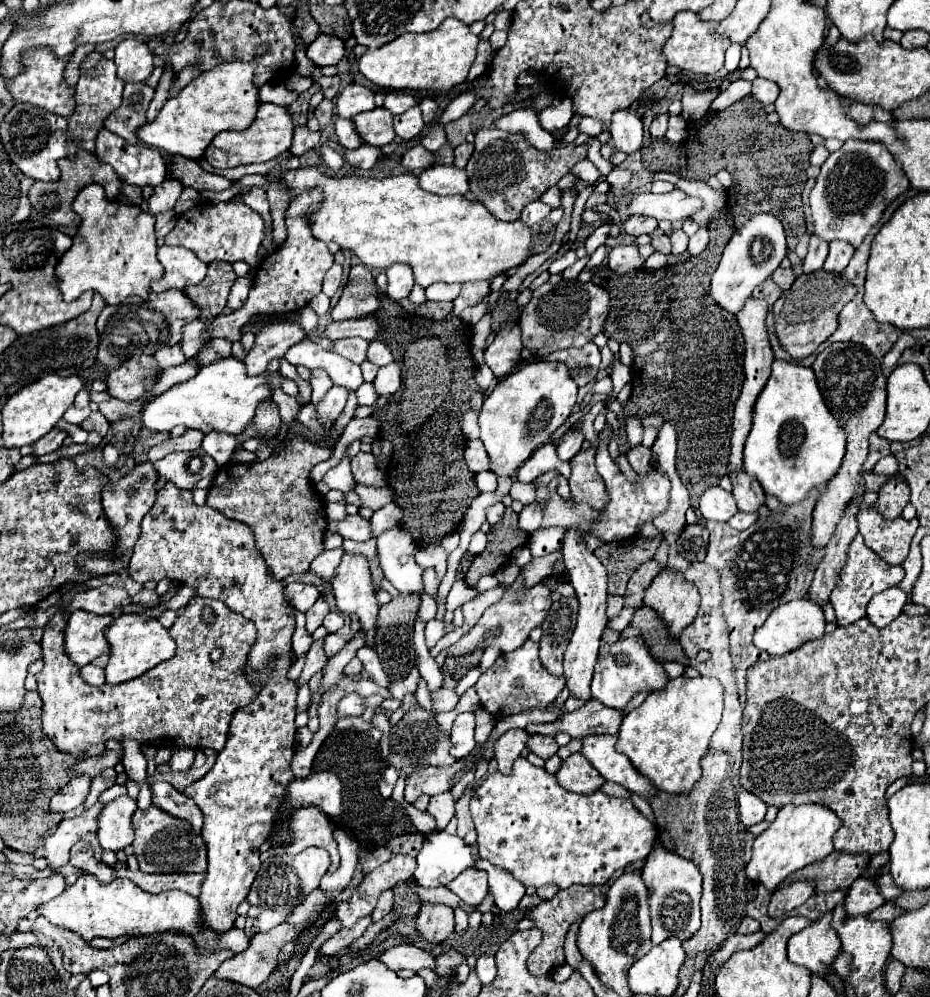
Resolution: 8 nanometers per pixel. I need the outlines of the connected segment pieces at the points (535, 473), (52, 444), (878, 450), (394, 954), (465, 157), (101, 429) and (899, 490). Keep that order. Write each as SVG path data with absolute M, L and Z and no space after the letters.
M547 443L543 447L539 447L535 451L535 455L531 455L523 465L521 469L517 471L517 479L521 483L531 483L535 481L539 475L547 473L547 471L553 471L553 469L559 469L560 474L566 479L569 479L571 475L571 467L569 462L559 461L557 457L557 451L555 451L555 445Z
M53 429L53 433L47 433L45 437L41 437L41 441L33 443L35 447L35 453L33 455L45 455L45 453L53 453L55 449L61 447L63 439L67 437L67 433L59 431L59 429Z
M871 433L871 437L869 437L869 455L867 455L867 461L863 463L863 473L871 473L875 463L885 455L889 455L889 441Z
M407 943L383 951L379 955L379 959L393 971L411 969L413 973L419 973L421 969L435 969L437 967L433 955L429 955L427 951L423 951L415 945L407 945Z
M461 143L461 145L455 149L455 165L457 165L459 169L465 169L471 153L473 153L473 145L471 145L471 143Z
M97 411L97 413L91 413L87 419L81 421L81 427L85 431L97 431L101 435L101 439L105 439L107 431L109 431L109 421Z
M889 479L879 489L879 499L875 503L875 509L885 519L895 519L901 515L907 503L909 503L909 485L903 479Z

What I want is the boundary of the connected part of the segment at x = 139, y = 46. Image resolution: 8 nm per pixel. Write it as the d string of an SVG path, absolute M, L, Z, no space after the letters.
M123 39L115 49L115 65L123 81L147 81L153 71L153 51L139 39Z

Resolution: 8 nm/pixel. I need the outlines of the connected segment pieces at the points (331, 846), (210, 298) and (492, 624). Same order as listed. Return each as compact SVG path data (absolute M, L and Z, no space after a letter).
M301 807L289 819L289 827L293 833L293 843L285 847L273 847L273 853L289 853L295 855L307 847L323 847L331 855L331 871L339 867L339 851L337 843L331 837L331 819L319 811L317 807Z
M209 263L207 277L185 289L187 297L201 307L201 321L213 319L225 311L227 295L235 283L237 275L233 267L221 267L219 263Z
M517 579L511 587L507 587L505 597L499 603L491 605L483 613L483 617L479 619L479 623L469 633L465 633L459 639L459 643L451 645L449 651L455 653L457 657L461 657L461 655L467 655L467 653L471 653L475 649L485 649L485 647L491 647L491 645L501 647L503 653L519 649L527 641L529 633L545 621L547 611L553 605L553 601L551 601L551 589L545 587L545 585L535 585L533 589L529 589L529 593L525 593L525 597L521 601L517 601L517 593L521 591L521 585L519 583L521 583L521 579Z

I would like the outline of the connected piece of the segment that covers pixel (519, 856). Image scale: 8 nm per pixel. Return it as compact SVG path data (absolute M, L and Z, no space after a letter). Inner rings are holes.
M523 757L515 761L511 775L495 771L475 789L470 800L470 811L477 831L479 855L497 867L511 871L525 883L525 887L541 887L547 883L555 883L561 889L575 883L603 885L617 869L645 859L651 853L655 839L655 827L635 809L629 799L609 797L603 791L593 795L575 795L563 789L555 775L531 765Z

